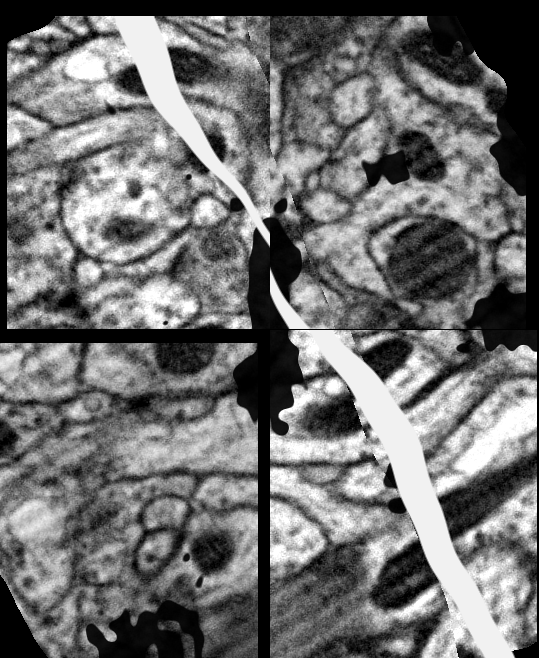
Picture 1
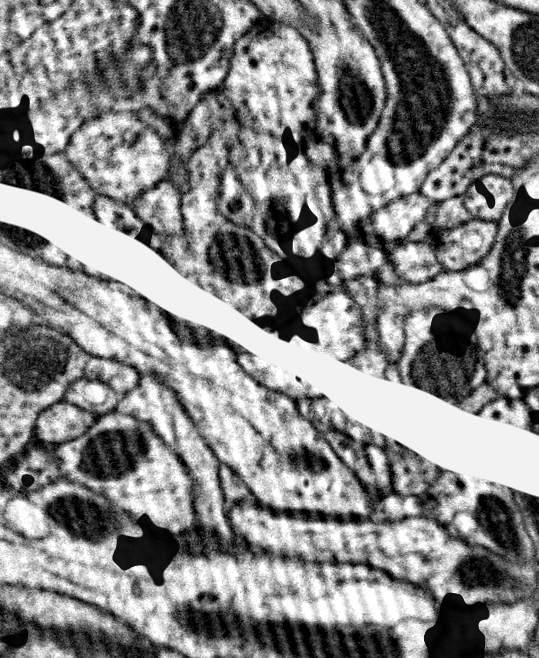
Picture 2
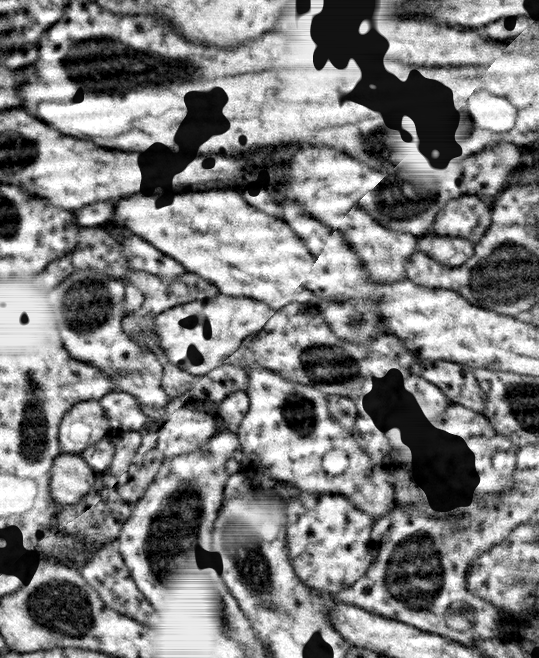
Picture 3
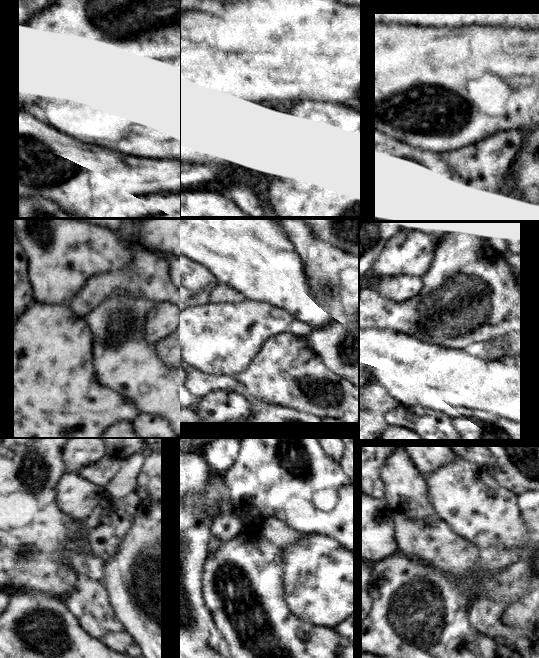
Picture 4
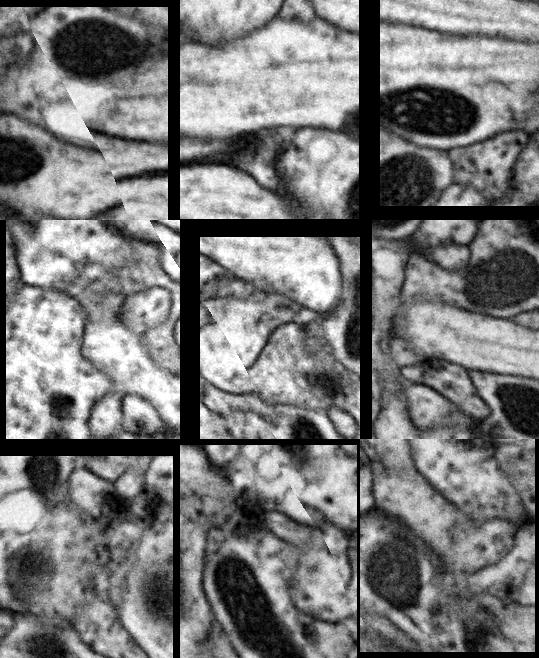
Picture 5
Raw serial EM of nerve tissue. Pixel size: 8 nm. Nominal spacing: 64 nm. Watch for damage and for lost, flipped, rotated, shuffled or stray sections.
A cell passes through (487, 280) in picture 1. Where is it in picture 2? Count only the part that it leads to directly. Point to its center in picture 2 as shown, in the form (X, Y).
(411, 475)

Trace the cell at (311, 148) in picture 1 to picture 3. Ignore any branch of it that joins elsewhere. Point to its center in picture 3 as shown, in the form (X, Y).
(184, 431)

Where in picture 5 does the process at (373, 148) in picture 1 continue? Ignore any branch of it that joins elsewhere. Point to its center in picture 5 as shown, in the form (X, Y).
(105, 419)

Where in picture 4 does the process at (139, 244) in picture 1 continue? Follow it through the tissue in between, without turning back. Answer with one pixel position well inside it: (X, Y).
(320, 579)

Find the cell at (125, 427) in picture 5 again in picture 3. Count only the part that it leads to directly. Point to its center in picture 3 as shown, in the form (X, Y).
(124, 413)

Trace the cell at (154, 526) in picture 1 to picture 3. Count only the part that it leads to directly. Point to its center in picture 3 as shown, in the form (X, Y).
(448, 251)

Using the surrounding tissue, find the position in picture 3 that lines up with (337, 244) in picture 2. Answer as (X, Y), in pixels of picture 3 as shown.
(232, 399)

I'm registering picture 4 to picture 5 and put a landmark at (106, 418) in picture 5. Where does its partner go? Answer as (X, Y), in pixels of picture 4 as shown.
(82, 445)

